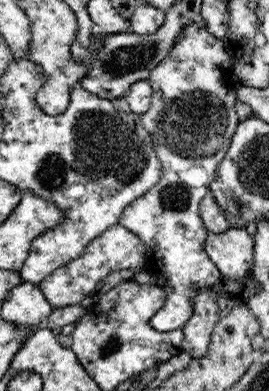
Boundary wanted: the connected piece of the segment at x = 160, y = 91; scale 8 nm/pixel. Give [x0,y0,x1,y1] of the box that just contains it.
[119,23,242,332]

